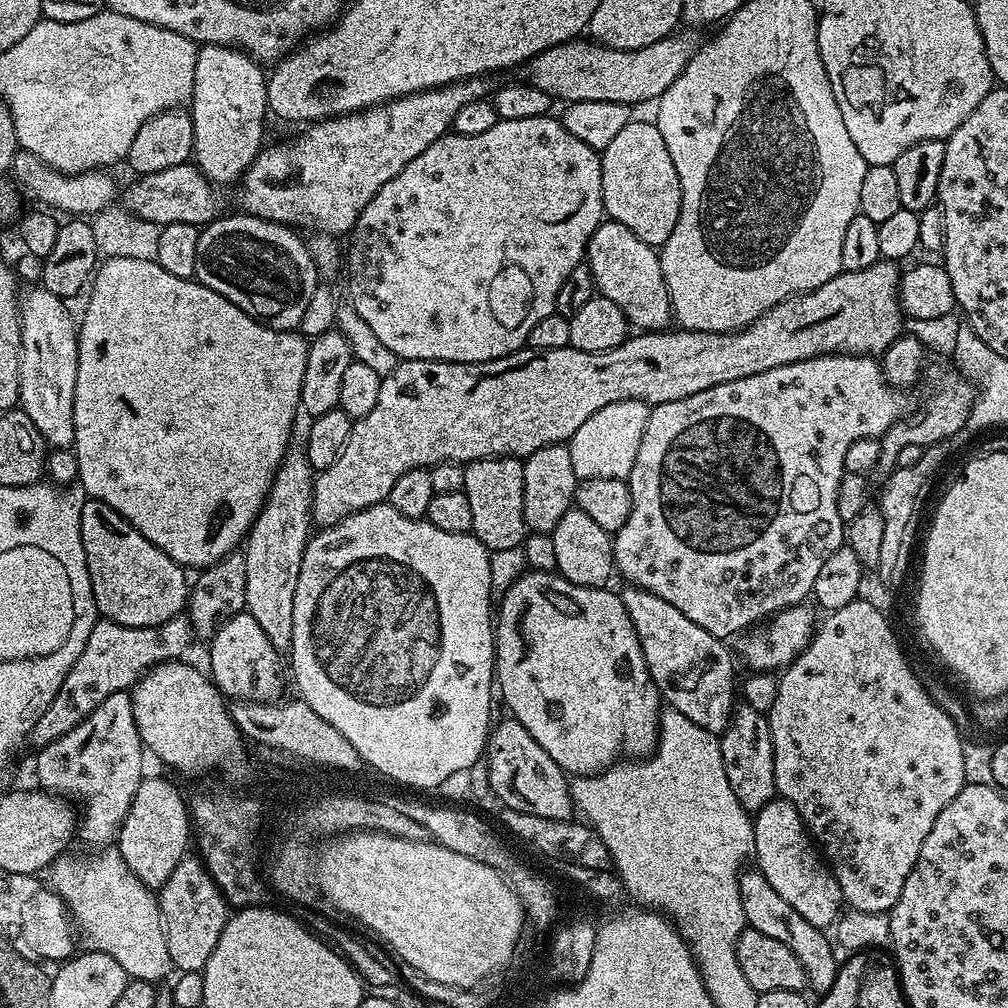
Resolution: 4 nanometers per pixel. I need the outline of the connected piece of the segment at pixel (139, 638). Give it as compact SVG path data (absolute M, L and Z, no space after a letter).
M184 614L149 628L122 626L113 620L97 619L96 625L88 629L86 646L82 646L78 662L70 666L70 674L66 674L62 686L58 686L54 702L46 706L46 714L42 714L34 726L30 737L33 749L45 748L50 742L62 738L62 734L74 730L74 726L98 710L98 706L102 706L110 694L135 688L138 681L154 666L181 659L191 644L194 644L192 624Z

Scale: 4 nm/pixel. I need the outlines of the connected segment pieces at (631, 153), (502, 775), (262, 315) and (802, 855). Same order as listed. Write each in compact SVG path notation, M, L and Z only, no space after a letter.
M633 118L622 131L610 141L600 152L602 166L602 198L607 219L617 220L626 230L634 230L642 242L653 246L662 246L666 238L678 223L678 214L682 206L682 186L678 182L678 170L674 170L674 158L670 158L670 150L666 150L666 142L658 126L651 120Z
M505 718L498 724L489 731L486 745L491 795L500 799L505 808L536 814L541 818L572 820L574 805L570 780L558 762L554 762L554 758L550 758L550 754L546 754L534 738L530 738L530 730L526 730L526 726L511 718Z
M221 215L212 223L200 228L195 279L205 284L210 290L222 294L222 298L234 302L234 306L250 314L250 318L274 330L291 332L299 329L302 313L318 287L316 263L308 252L307 243L303 239L299 240L292 233L295 231L289 225L275 224L272 220L263 220L257 216L239 215Z
M783 798L770 801L765 808L755 813L756 830L755 859L760 859L759 871L765 878L810 922L812 926L828 930L837 923L845 907L844 895L834 878L832 869L822 859L817 845L807 828L801 826L798 810L791 802Z

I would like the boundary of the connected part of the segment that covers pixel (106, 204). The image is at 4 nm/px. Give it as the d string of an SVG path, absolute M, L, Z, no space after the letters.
M18 148L15 152L14 162L10 169L11 175L14 174L15 185L19 188L21 195L27 200L30 199L34 202L38 202L40 206L46 207L47 209L59 212L58 210L68 216L95 216L99 212L103 212L105 209L109 209L115 194L116 184L113 178L109 175L110 172L106 170L96 169L90 172L82 173L64 173L54 171L48 167L47 164L41 162L36 155L24 149Z

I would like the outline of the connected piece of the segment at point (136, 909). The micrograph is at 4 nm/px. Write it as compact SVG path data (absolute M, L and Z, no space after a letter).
M115 847L97 851L88 861L67 855L61 855L51 865L50 884L64 899L83 943L85 940L88 943L85 945L93 952L110 954L131 979L160 982L173 967L170 950L166 950L164 920L160 917L157 893L133 874Z

